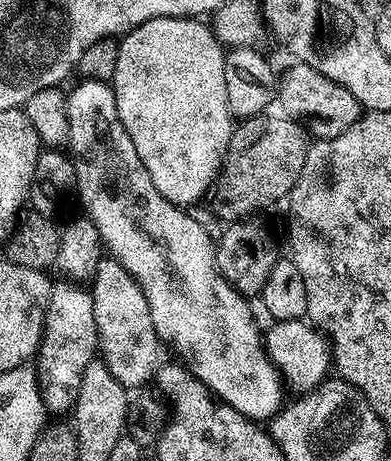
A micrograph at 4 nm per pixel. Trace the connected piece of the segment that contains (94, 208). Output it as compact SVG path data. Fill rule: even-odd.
M87 79L79 83L81 85L76 90L68 93L70 135L67 148L76 163L75 192L80 192L83 212L98 229L101 246L111 260L118 262L139 283L161 342L167 348L169 345L177 349L179 360L225 405L234 407L234 411L257 423L271 422L285 404L286 385L280 369L273 364L262 344L262 329L260 331L256 326L252 309L244 302L247 301L245 294L239 293L216 265L214 237L208 234L202 222L195 221L188 214L191 212L187 208L170 203L160 194L158 187L154 187L150 171L146 171L142 159L138 159L138 151L134 151L126 127L122 127L118 119L111 84Z

